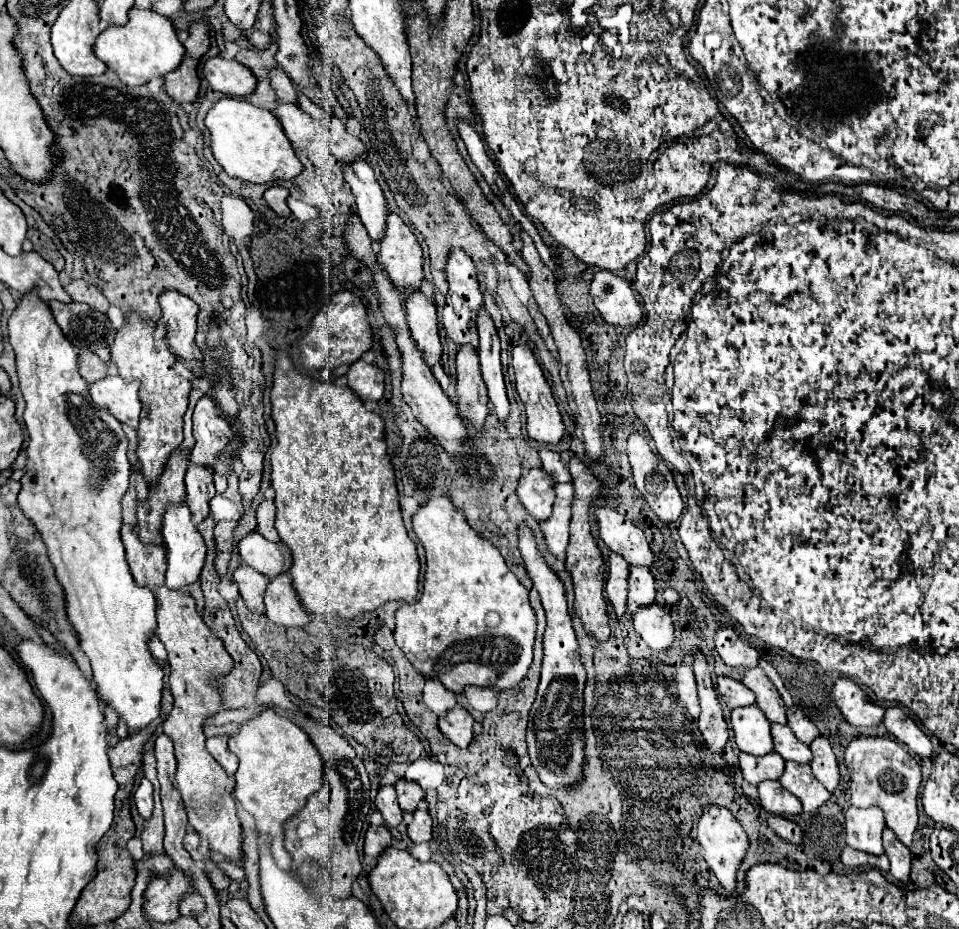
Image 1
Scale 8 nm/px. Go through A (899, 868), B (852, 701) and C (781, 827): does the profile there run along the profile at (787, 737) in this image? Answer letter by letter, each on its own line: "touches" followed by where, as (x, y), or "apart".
A: apart
B: apart
C: apart

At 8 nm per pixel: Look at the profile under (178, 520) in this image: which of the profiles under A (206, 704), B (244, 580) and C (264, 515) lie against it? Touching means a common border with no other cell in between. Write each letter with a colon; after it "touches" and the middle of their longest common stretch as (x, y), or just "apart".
A: touches (165, 573)
B: apart
C: apart

